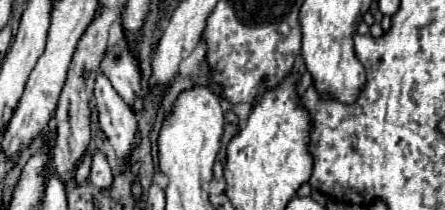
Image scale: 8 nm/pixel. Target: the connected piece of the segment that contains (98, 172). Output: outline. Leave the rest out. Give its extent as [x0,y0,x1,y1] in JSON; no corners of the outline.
[90,151,114,191]

